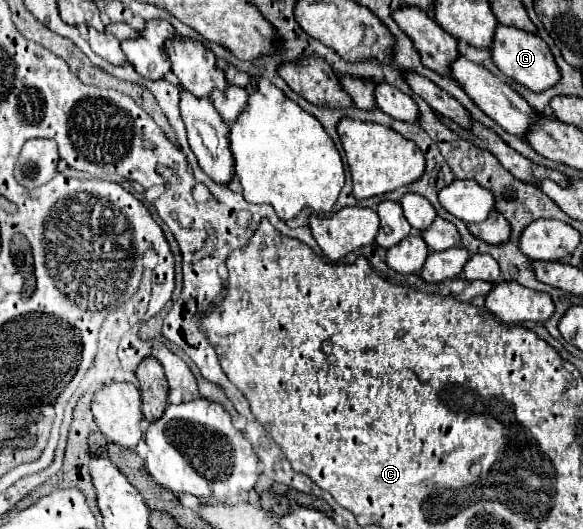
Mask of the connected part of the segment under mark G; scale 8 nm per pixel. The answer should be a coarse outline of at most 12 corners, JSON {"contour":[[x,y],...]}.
{"contour":[[498,26],[492,60],[532,92],[560,82],[548,44]]}

